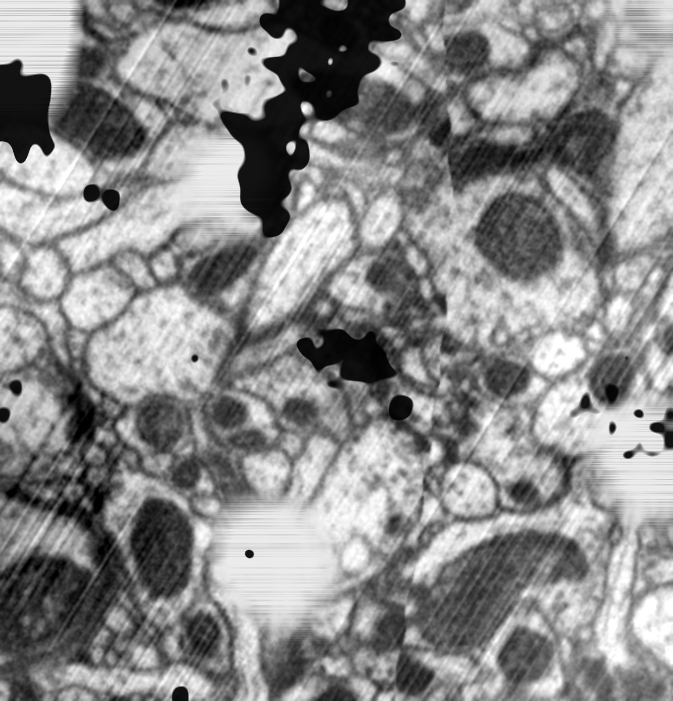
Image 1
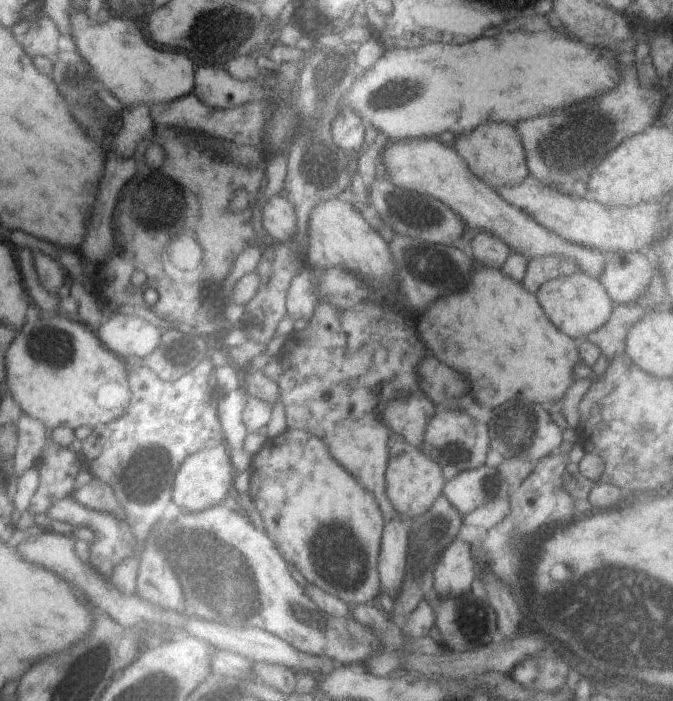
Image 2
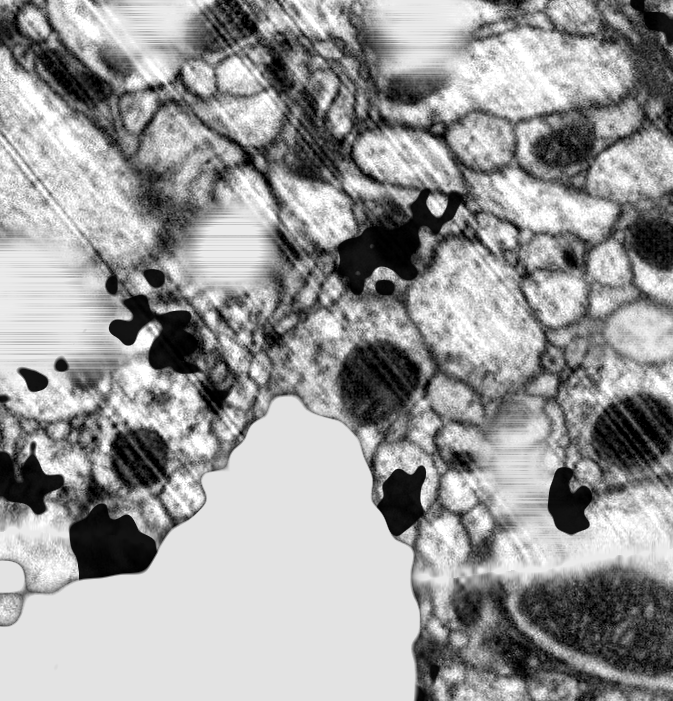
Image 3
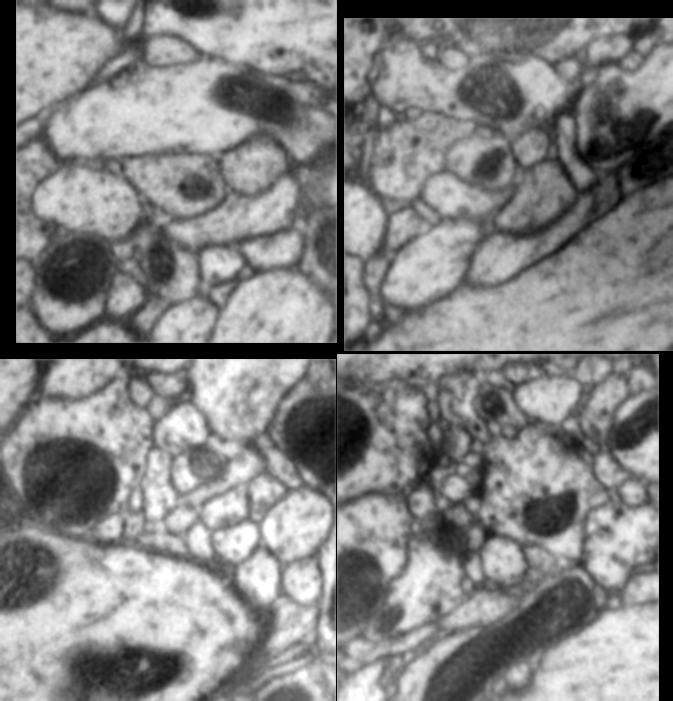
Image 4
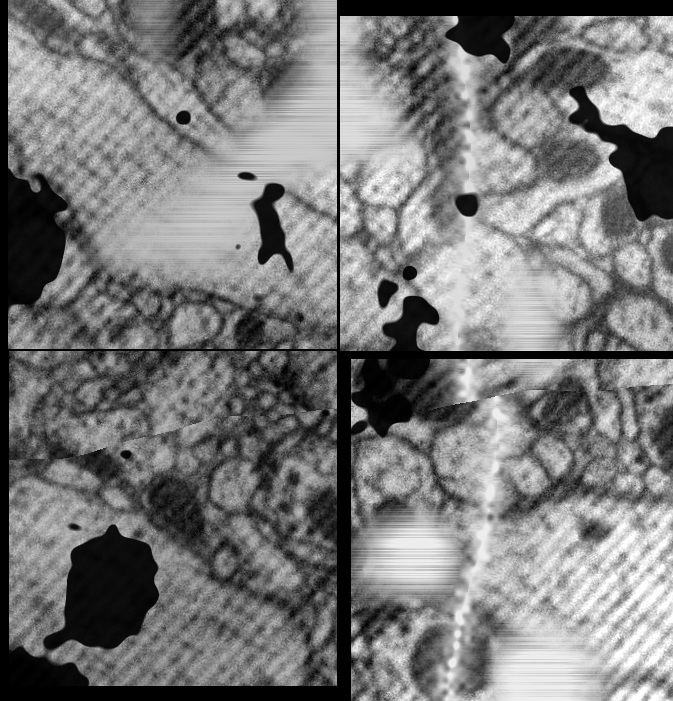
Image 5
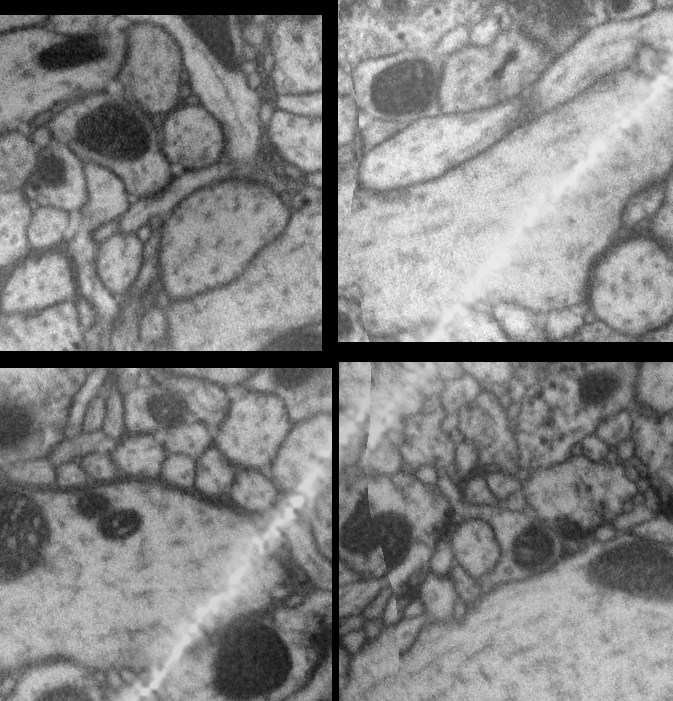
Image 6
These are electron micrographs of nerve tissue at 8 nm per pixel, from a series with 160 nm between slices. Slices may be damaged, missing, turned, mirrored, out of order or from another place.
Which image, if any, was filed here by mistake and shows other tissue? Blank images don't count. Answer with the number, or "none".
none

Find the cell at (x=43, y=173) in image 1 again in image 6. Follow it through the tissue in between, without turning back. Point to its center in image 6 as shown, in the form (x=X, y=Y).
(x=5, y=164)

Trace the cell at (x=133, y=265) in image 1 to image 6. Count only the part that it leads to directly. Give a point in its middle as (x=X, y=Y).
(x=59, y=180)

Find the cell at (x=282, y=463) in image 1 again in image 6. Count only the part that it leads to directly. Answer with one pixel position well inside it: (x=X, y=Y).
(x=257, y=424)

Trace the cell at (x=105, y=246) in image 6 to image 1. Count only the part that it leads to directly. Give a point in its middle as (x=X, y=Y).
(x=92, y=298)

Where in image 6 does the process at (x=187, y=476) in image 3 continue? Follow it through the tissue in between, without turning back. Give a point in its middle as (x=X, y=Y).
(x=474, y=549)

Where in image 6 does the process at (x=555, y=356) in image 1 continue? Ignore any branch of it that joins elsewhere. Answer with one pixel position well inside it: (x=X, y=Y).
(x=480, y=337)

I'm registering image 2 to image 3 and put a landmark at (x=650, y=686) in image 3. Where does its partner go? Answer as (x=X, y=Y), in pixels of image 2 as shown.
(x=640, y=686)

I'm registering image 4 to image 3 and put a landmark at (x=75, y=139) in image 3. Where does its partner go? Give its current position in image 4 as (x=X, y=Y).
(x=652, y=224)

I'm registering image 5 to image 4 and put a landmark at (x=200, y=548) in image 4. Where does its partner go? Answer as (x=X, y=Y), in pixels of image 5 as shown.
(x=556, y=493)

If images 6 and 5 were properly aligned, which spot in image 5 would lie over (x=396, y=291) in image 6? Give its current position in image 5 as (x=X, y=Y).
(x=305, y=292)

